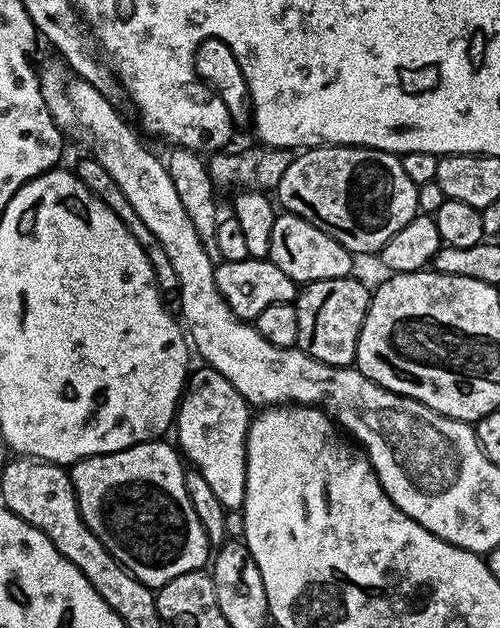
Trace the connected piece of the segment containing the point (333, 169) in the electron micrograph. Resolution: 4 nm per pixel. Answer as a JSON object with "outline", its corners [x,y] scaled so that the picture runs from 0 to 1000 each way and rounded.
{"outline":[[[652,231],[604,239],[586,252],[582,263],[574,263],[574,275],[566,275],[566,288],[558,288],[550,317],[576,341],[622,352],[622,358],[670,377],[670,384],[684,387],[714,409],[738,406],[744,400],[746,404],[760,401],[776,381],[790,377],[790,371],[798,371],[814,352],[838,341],[834,296],[822,282],[814,282],[814,275],[806,275],[800,252],[784,240],[754,240],[746,234]]]}

